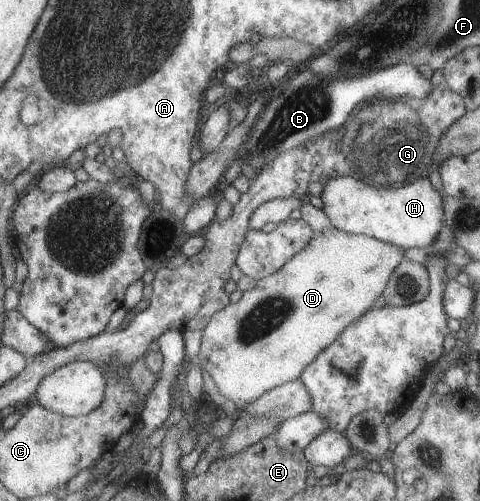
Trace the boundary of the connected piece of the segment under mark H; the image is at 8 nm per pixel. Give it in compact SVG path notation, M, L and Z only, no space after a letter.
M338 176L328 179L323 184L320 199L323 203L321 210L326 214L332 227L350 234L366 235L402 249L422 247L428 250L430 243L436 239L438 231L443 227L442 197L434 190L428 177L414 179L412 183L406 183L406 185L376 187L366 185L350 176Z

